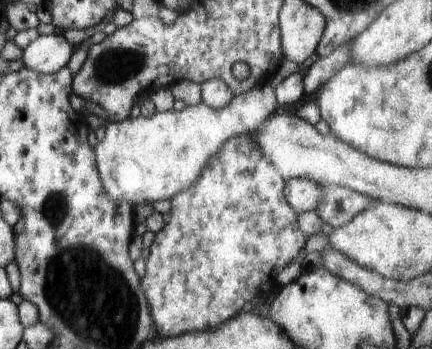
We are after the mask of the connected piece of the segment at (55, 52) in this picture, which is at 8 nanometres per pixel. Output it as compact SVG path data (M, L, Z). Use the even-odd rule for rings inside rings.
M56 31L51 35L38 35L23 51L24 67L38 74L54 74L70 62L74 45L66 40L61 31Z

